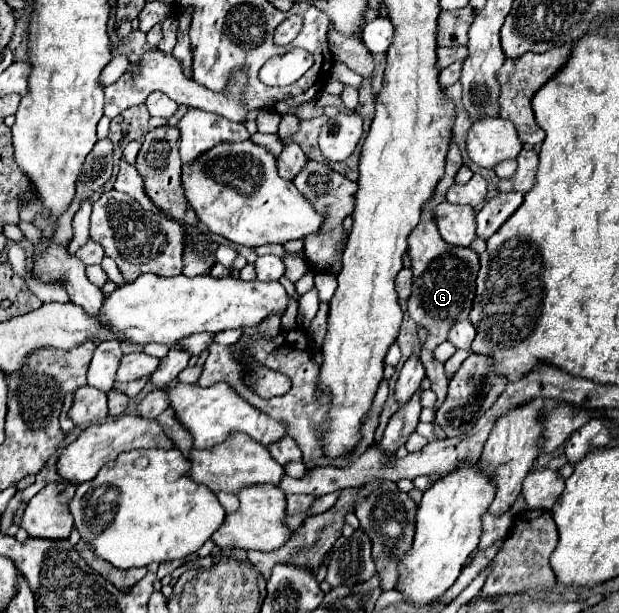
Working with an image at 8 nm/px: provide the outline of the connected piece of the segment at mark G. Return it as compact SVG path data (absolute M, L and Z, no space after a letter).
M451 137L451 141L449 141L449 151L447 151L447 165L445 165L445 175L441 177L441 181L437 183L437 187L435 187L435 191L433 191L433 197L429 199L429 203L423 207L423 215L421 215L421 223L411 231L411 235L409 235L409 257L411 257L411 269L413 269L413 293L411 293L411 297L409 297L409 315L411 315L411 319L417 323L417 325L421 325L425 331L427 331L427 341L423 343L423 347L421 347L420 359L425 367L426 377L431 381L431 390L437 395L437 403L435 403L435 409L442 405L446 399L449 380L447 379L444 371L443 363L437 361L433 356L433 350L437 345L441 345L443 341L447 341L447 333L449 333L449 329L457 323L457 321L461 321L461 319L467 319L469 317L469 309L473 309L473 293L475 293L475 279L477 279L477 273L479 273L479 255L477 253L473 253L471 249L459 249L459 247L453 247L453 245L449 245L449 243L445 243L443 239L441 239L441 235L439 235L439 231L437 231L437 225L435 225L435 219L433 219L433 209L439 205L439 203L445 203L447 199L445 199L445 195L447 195L447 191L449 191L449 187L455 183L455 173L459 171L459 167L463 165L463 161L461 161L461 151L459 151L459 147L457 147L457 143L453 141L453 137Z

